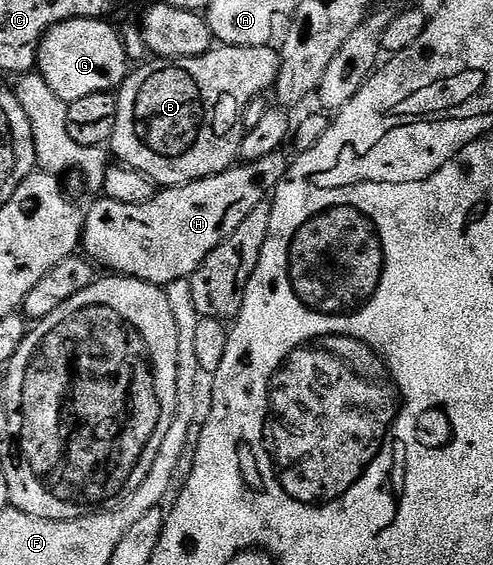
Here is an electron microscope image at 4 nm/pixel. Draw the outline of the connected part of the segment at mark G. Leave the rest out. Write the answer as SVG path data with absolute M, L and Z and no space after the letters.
M70 19L54 23L39 43L37 71L49 81L49 89L67 104L89 97L89 93L118 92L129 74L122 34L103 19Z

